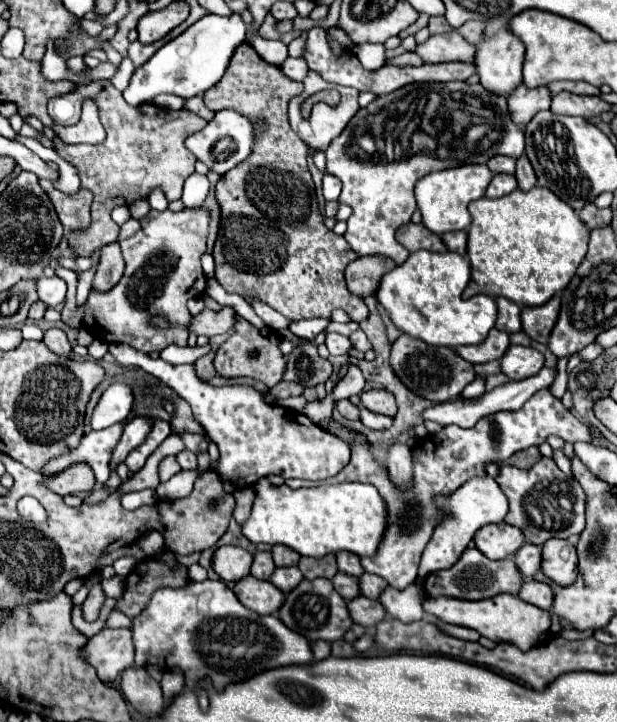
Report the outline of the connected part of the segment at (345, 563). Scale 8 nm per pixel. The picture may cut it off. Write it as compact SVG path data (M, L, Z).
M337 552L337 564L339 564L339 570L345 572L345 574L351 574L351 576L361 576L365 570L361 568L359 564L359 556L353 554L353 552Z

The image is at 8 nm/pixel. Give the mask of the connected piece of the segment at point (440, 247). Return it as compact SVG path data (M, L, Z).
M405 224L395 232L395 238L401 246L405 246L409 252L417 250L429 250L429 252L447 252L447 246L443 244L441 236L427 230L423 224Z

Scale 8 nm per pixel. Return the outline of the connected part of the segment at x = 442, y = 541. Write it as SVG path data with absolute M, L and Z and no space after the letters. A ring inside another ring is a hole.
M491 476L471 478L469 482L463 484L463 488L459 488L451 496L437 500L437 506L447 514L447 518L441 522L441 526L437 526L429 546L423 552L419 578L425 578L427 574L453 566L457 562L457 558L461 558L463 550L469 546L473 534L479 528L483 528L485 524L499 524L499 522L503 522L503 518L507 514L507 498Z

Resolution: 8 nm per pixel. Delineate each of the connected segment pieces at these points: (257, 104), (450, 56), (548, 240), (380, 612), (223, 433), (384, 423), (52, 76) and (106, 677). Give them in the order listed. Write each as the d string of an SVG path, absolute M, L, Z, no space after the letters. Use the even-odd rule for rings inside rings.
M241 44L235 50L221 82L217 82L213 90L207 90L203 94L205 106L213 112L221 108L233 108L249 118L263 116L267 120L267 130L257 138L255 152L245 162L241 162L225 176L221 176L215 188L217 200L221 206L221 230L213 248L215 278L227 292L239 294L243 298L247 296L261 298L261 302L281 312L289 320L331 318L331 312L335 308L343 308L351 316L351 320L361 322L369 316L369 310L363 298L347 290L347 284L343 278L347 264L357 260L359 254L347 244L343 236L337 236L335 232L325 228L323 216L319 212L317 198L315 198L315 184L307 168L309 148L291 130L287 120L287 104L291 98L299 96L301 92L303 92L301 82L289 80L277 66L265 62L253 50L253 46Z
M455 30L431 36L415 50L425 62L475 62L475 46L465 42Z
M535 186L529 192L513 190L511 194L495 200L479 198L469 204L469 212L473 216L471 228L467 232L471 282L467 284L463 298L471 298L475 294L489 294L505 296L519 306L541 306L569 284L579 262L587 254L589 228L581 222L581 218L573 212L573 208L567 202L561 202L561 198L557 198L553 192L545 188Z
M357 596L351 602L347 602L347 606L353 622L365 628L373 628L381 618L385 618L385 608L381 606L379 600Z
M109 344L109 352L113 354L113 358L123 364L123 366L137 366L141 370L145 370L147 374L163 380L173 392L177 392L183 400L189 402L195 420L203 426L205 434L209 436L209 440L213 440L221 452L219 464L217 464L217 472L221 476L227 476L235 488L245 488L245 486L253 486L259 478L265 478L269 474L277 474L283 478L303 478L303 480L325 480L331 478L335 474L341 472L341 468L349 462L349 444L319 428L317 424L313 424L305 414L295 412L295 410L287 410L281 408L277 404L267 404L261 396L261 392L257 392L255 388L245 385L225 385L211 386L205 384L197 378L195 374L195 366L193 364L181 364L181 366L173 366L163 362L161 358L151 358L145 352L139 352L127 344Z
M359 406L359 408L361 408L361 422L367 428L371 428L371 430L387 430L393 425L393 418L389 418L389 416L369 412L365 406Z
M49 41L47 43L47 50L45 58L43 58L43 76L47 80L69 80L73 84L81 84L81 72L75 74L67 68L67 62L63 58L57 58L55 54L55 43Z
M103 628L83 648L83 658L97 670L101 682L113 682L123 670L133 666L131 630Z

